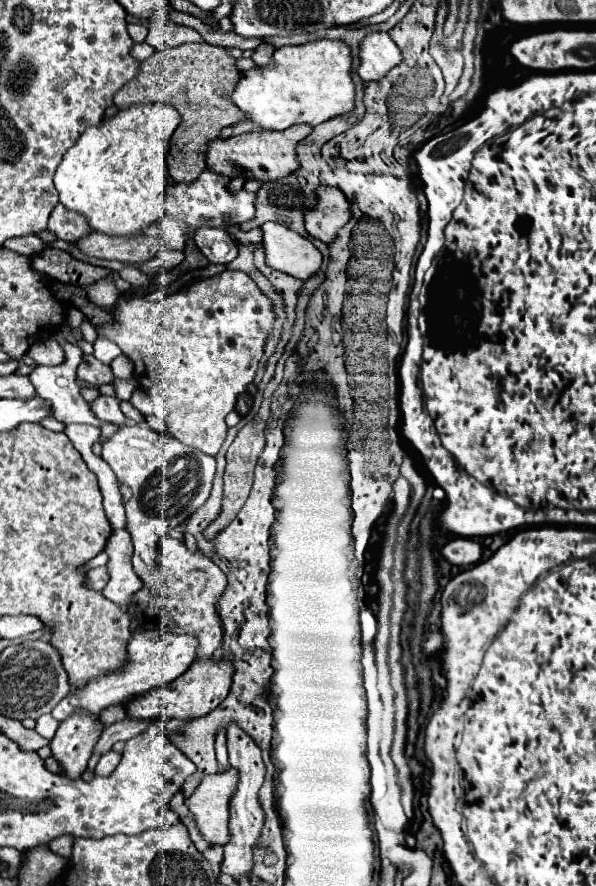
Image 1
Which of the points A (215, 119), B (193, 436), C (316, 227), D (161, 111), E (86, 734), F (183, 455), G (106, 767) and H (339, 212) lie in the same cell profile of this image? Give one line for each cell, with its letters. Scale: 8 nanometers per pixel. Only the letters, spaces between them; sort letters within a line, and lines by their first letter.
A
B
C H
D
E
F
G

